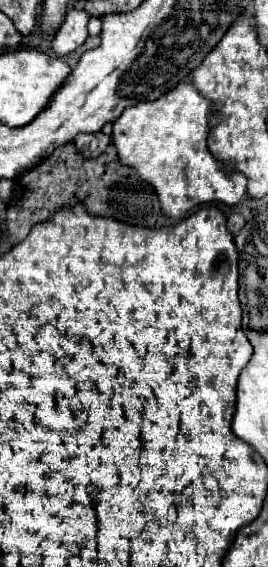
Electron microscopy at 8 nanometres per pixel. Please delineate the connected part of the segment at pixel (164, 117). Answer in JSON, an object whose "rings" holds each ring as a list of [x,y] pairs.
{"rings":[[[190,82],[178,84],[174,90],[168,90],[160,98],[152,102],[140,102],[122,112],[122,116],[114,122],[112,140],[118,150],[118,156],[124,164],[138,170],[138,174],[154,186],[162,210],[170,218],[182,218],[188,210],[206,202],[224,202],[238,204],[246,194],[246,176],[238,170],[222,170],[222,164],[212,158],[208,150],[208,134],[210,134],[210,118],[212,118],[212,102],[198,94],[198,90]]]}

